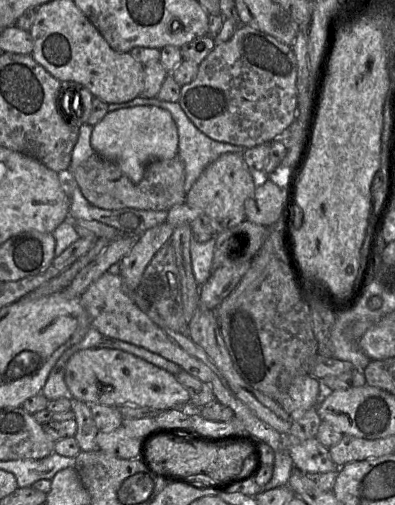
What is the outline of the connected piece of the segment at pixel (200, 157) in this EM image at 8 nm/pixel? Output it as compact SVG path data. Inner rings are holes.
M138 96L135 99L125 102L125 103L112 103L108 104L108 110L109 112L115 111L118 109L123 108L130 108L134 106L157 106L163 109L168 110L176 125L178 128L178 156L182 160L184 167L185 167L185 192L186 194L189 192L189 190L192 188L196 180L199 178L201 173L205 170L205 168L212 162L214 162L216 159L218 159L222 154L225 153L239 153L243 154L246 150L246 148L241 146L232 145L225 142L216 141L207 135L205 135L203 132L201 132L194 123L189 119L189 117L186 115L186 113L183 111L182 107L178 102L166 102L158 99L157 97L154 98L144 98L142 96Z

